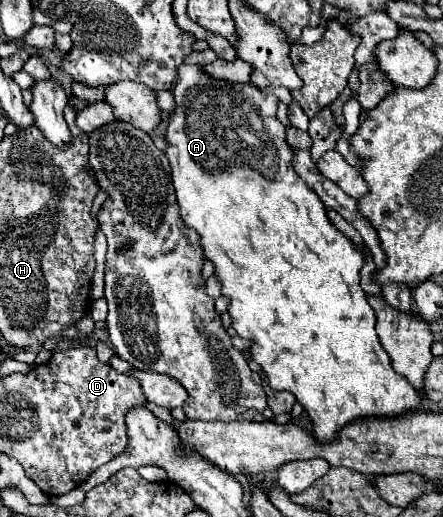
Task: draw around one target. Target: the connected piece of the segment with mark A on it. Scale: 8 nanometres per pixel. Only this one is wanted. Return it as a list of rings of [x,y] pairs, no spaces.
[[[200,65],[188,67],[188,89],[186,91],[172,91],[176,99],[176,107],[170,113],[170,123],[166,127],[166,157],[172,167],[172,183],[176,189],[176,199],[180,205],[182,221],[194,229],[200,235],[200,247],[204,253],[204,259],[214,263],[214,275],[222,285],[222,295],[230,299],[228,313],[232,317],[232,327],[236,333],[244,339],[250,339],[252,343],[252,359],[262,365],[262,369],[268,375],[268,383],[272,389],[278,391],[290,391],[294,393],[296,401],[308,411],[312,423],[314,423],[314,435],[318,441],[330,441],[336,437],[338,429],[346,423],[358,419],[358,417],[394,417],[408,411],[414,411],[420,405],[420,395],[412,385],[398,375],[392,365],[390,357],[384,351],[378,335],[376,335],[376,317],[374,309],[370,307],[366,293],[360,287],[360,269],[364,265],[364,259],[356,245],[342,235],[332,221],[326,215],[326,207],[320,201],[320,197],[300,179],[300,175],[294,171],[294,149],[286,143],[286,127],[278,121],[276,109],[278,109],[278,97],[266,95],[262,89],[256,89],[256,85],[250,83],[230,83],[230,81],[216,81],[216,77],[208,77]]]

